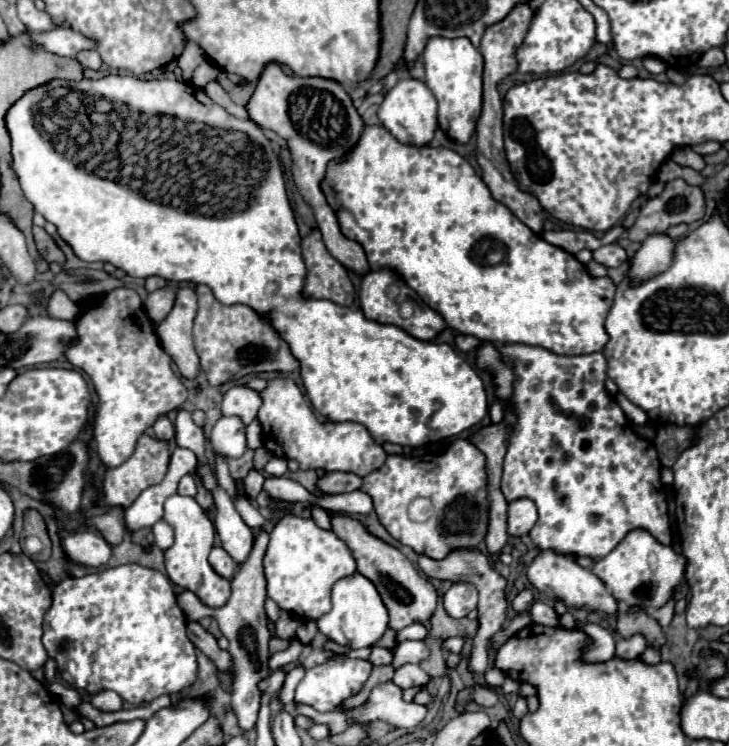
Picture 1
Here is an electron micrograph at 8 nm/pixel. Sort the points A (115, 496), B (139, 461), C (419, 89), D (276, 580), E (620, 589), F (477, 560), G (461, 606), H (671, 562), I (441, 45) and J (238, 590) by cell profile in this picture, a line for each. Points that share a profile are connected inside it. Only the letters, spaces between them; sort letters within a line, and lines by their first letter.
A B
C
D
E H
F
G
I
J

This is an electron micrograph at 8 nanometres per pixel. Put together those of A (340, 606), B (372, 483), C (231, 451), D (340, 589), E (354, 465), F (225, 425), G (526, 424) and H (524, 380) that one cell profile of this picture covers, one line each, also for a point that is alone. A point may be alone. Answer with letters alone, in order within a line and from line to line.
A D
B
C F
E
G H

